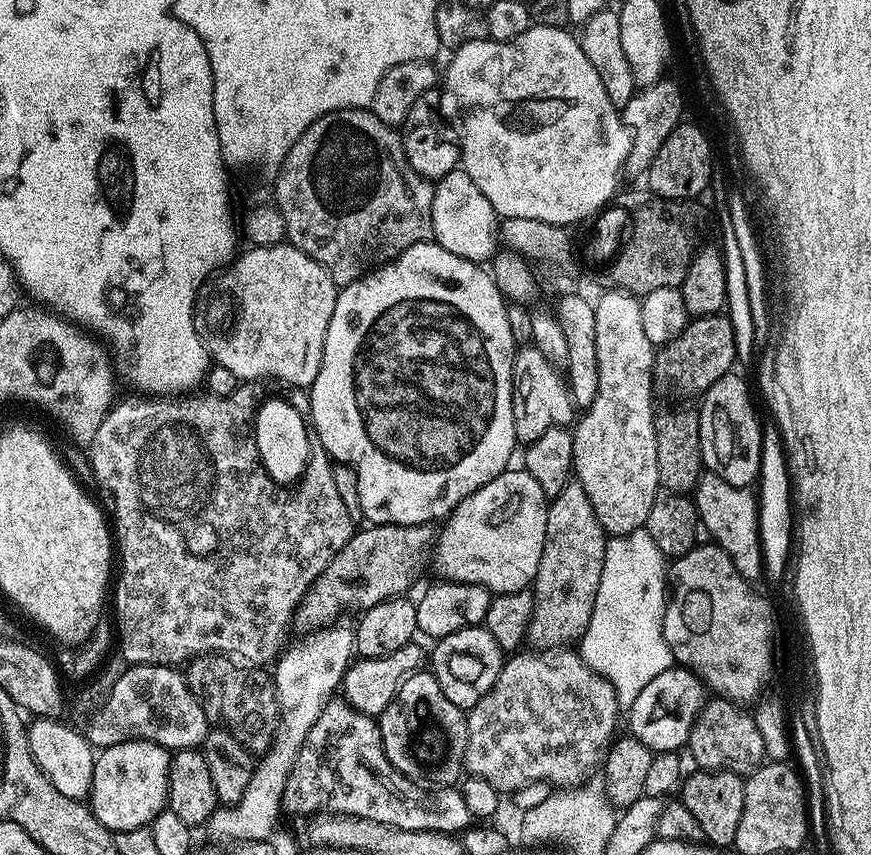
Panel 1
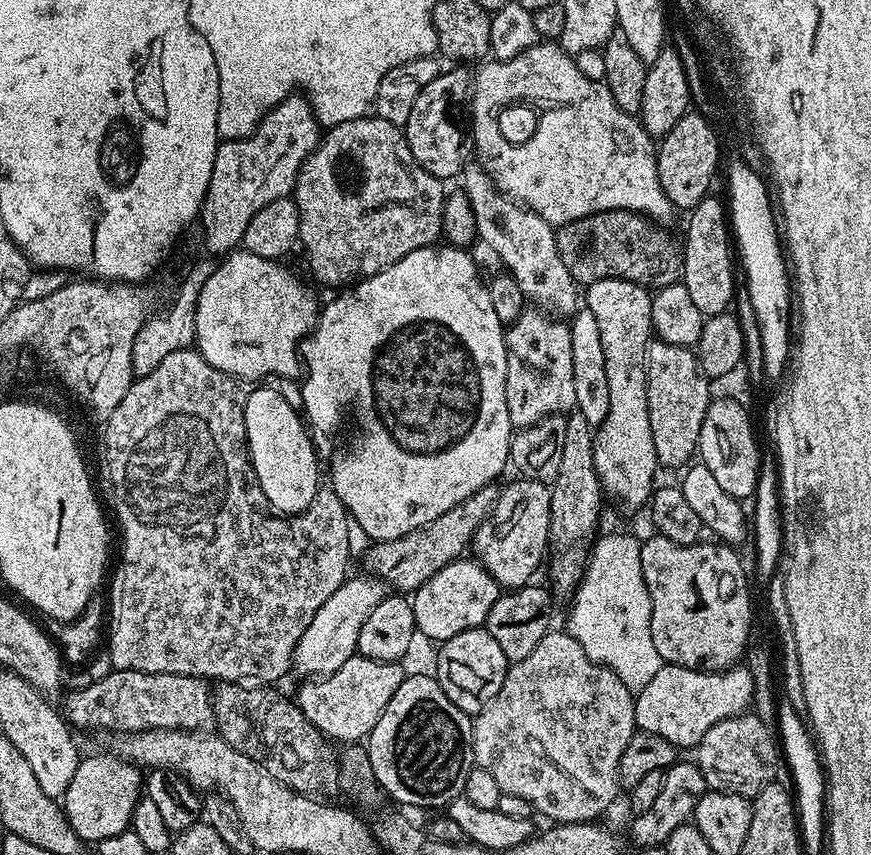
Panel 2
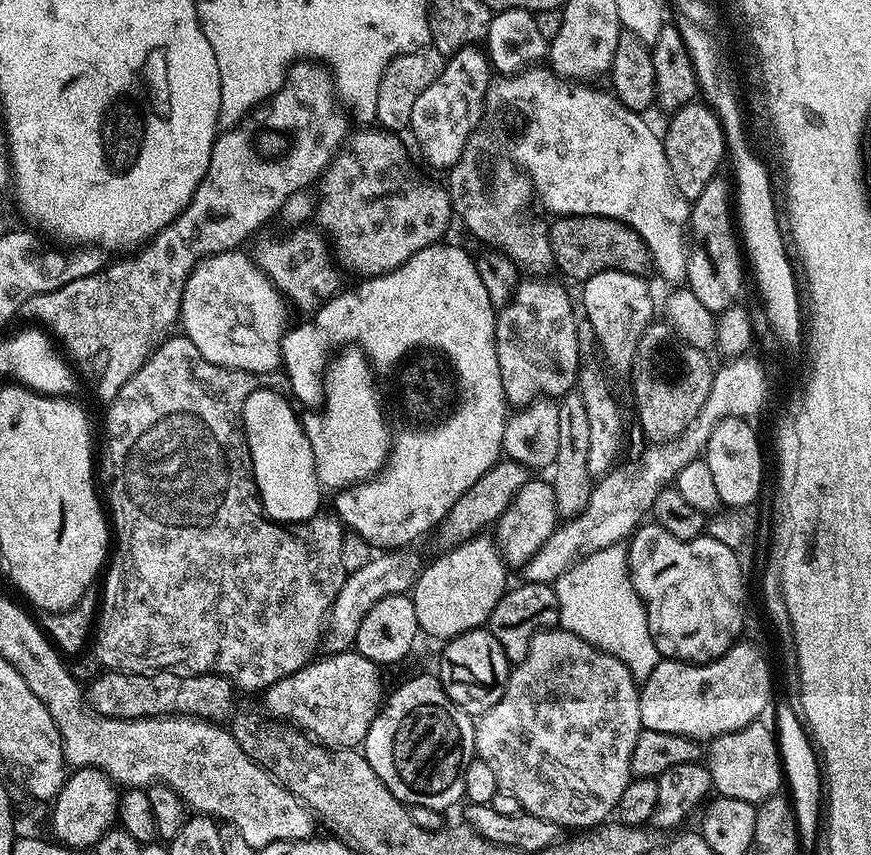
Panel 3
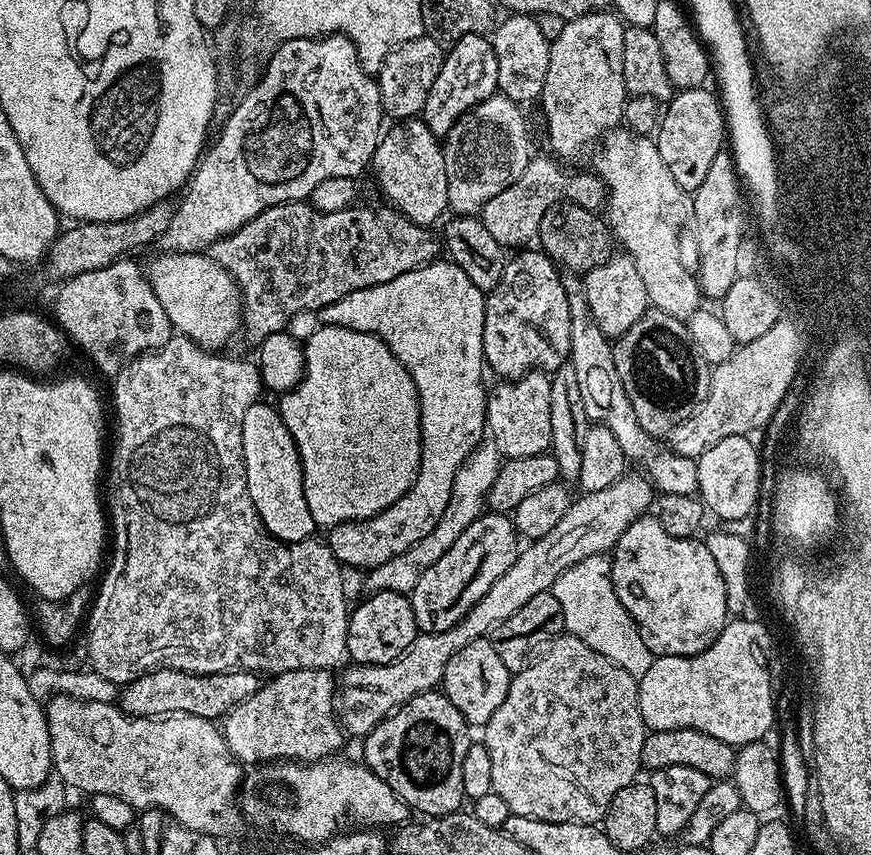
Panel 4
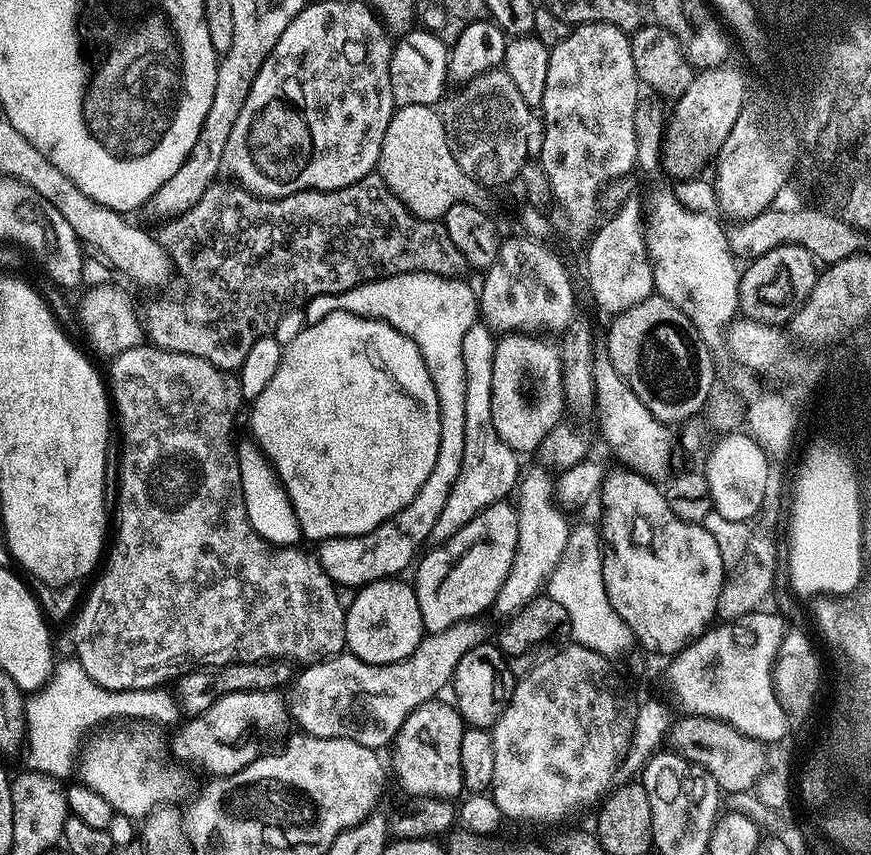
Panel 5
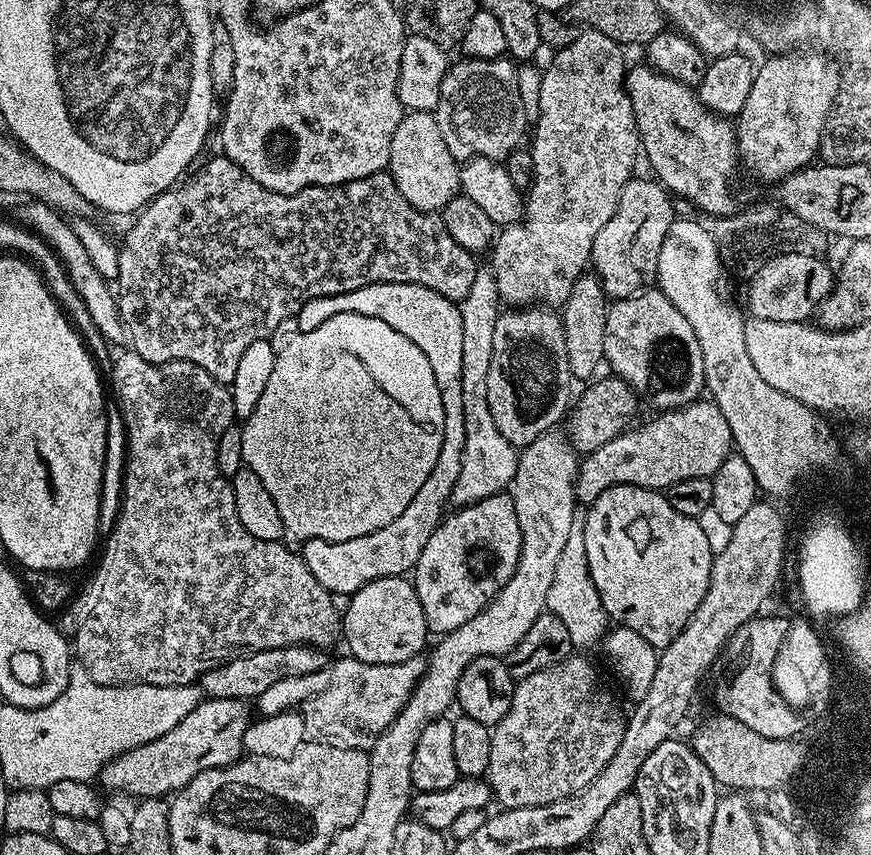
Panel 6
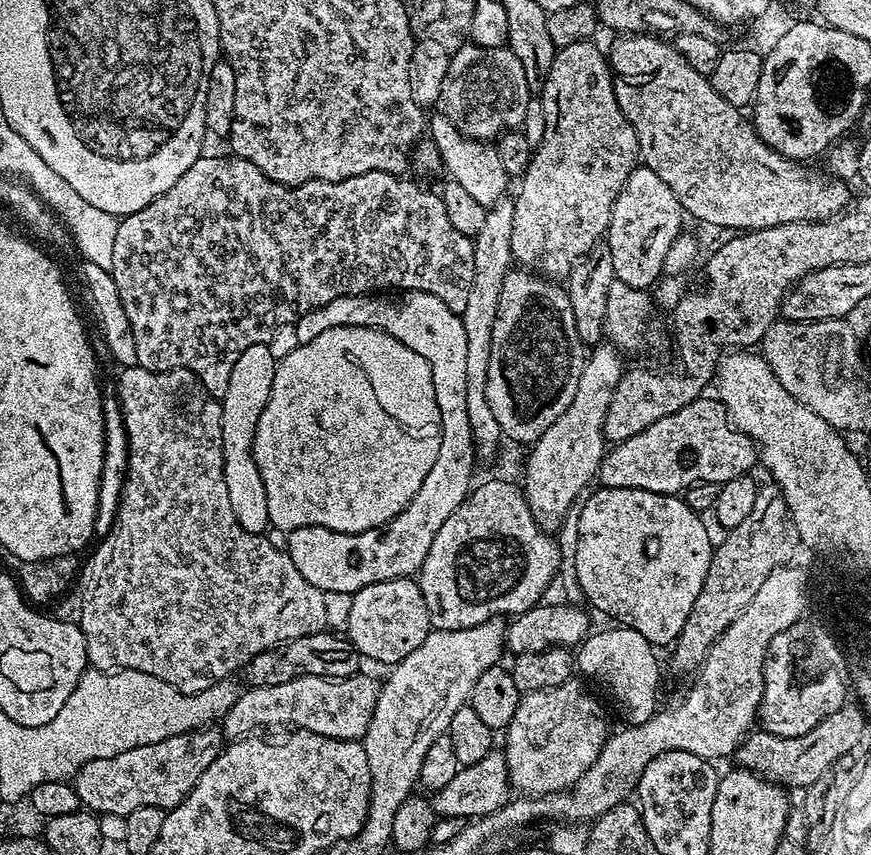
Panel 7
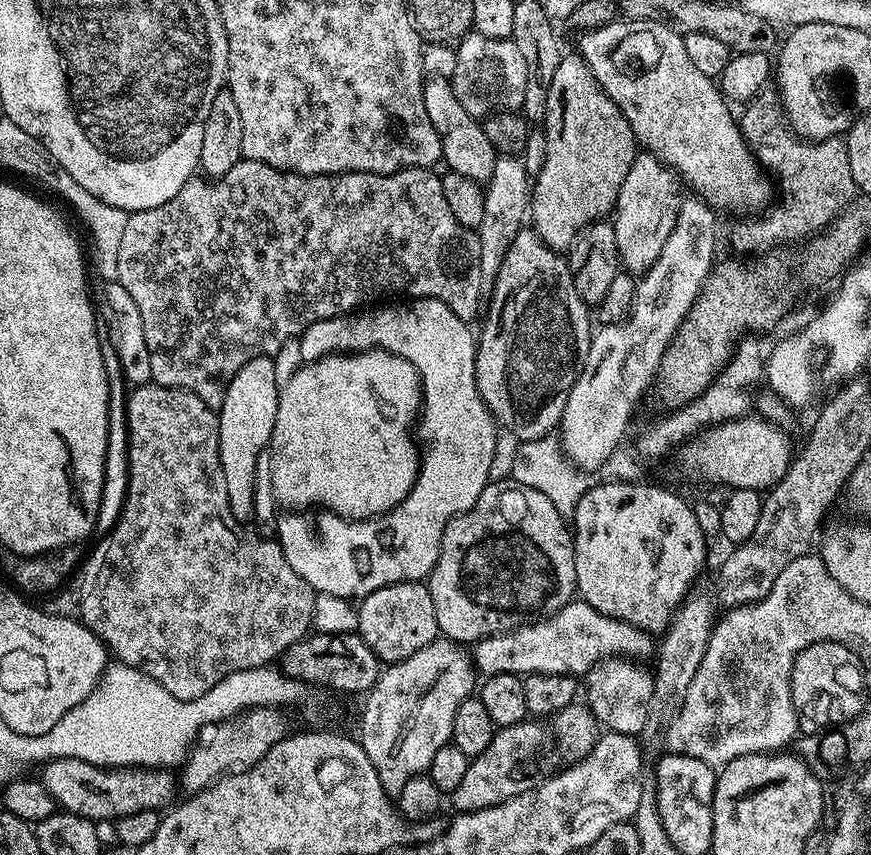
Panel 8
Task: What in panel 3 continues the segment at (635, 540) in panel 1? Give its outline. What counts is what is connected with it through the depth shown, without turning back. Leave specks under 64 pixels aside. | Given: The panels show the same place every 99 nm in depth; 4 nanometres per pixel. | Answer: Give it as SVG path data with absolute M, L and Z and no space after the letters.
M623 543L606 546L606 550L598 550L578 561L556 580L554 587L560 607L559 627L618 658L618 662L626 665L637 682L650 678L654 666L660 664L662 657L648 629L644 604L632 585L628 573L628 549Z

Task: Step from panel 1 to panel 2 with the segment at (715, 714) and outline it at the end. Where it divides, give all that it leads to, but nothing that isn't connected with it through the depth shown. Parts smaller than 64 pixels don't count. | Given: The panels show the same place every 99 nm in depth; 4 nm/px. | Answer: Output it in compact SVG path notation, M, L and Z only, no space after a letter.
M753 714L727 716L710 726L710 730L706 730L700 743L696 745L694 755L694 762L708 777L709 785L715 786L721 792L749 798L755 798L767 784L777 779L776 767L781 767L782 764L773 729Z

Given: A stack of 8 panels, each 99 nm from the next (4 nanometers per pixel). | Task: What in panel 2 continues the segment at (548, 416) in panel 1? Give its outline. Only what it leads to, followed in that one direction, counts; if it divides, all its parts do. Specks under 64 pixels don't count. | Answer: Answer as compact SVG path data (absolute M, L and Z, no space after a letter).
M536 306L525 307L514 323L507 325L506 342L506 410L510 410L513 429L529 428L547 416L564 416L576 408L574 394L574 358L572 357L572 330L563 319Z

